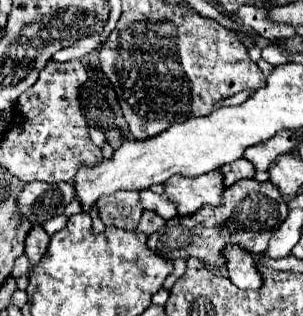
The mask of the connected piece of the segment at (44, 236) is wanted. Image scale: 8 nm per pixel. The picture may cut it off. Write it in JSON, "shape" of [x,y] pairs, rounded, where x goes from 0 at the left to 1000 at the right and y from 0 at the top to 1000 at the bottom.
{"shape":[[[109,715],[109,728],[96,734],[96,747],[83,759],[83,810],[96,816],[102,842],[116,842],[142,816],[149,791],[162,778],[162,759],[168,759],[162,741],[135,715]]]}

